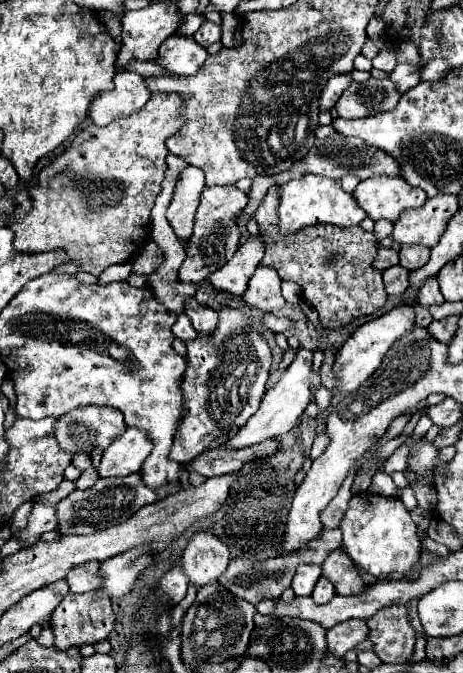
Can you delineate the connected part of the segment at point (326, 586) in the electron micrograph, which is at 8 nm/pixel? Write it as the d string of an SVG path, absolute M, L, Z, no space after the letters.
M322 576L322 578L318 580L314 592L312 592L312 600L314 600L316 604L326 604L330 598L334 598L334 594L336 594L336 592L332 590L332 584Z

